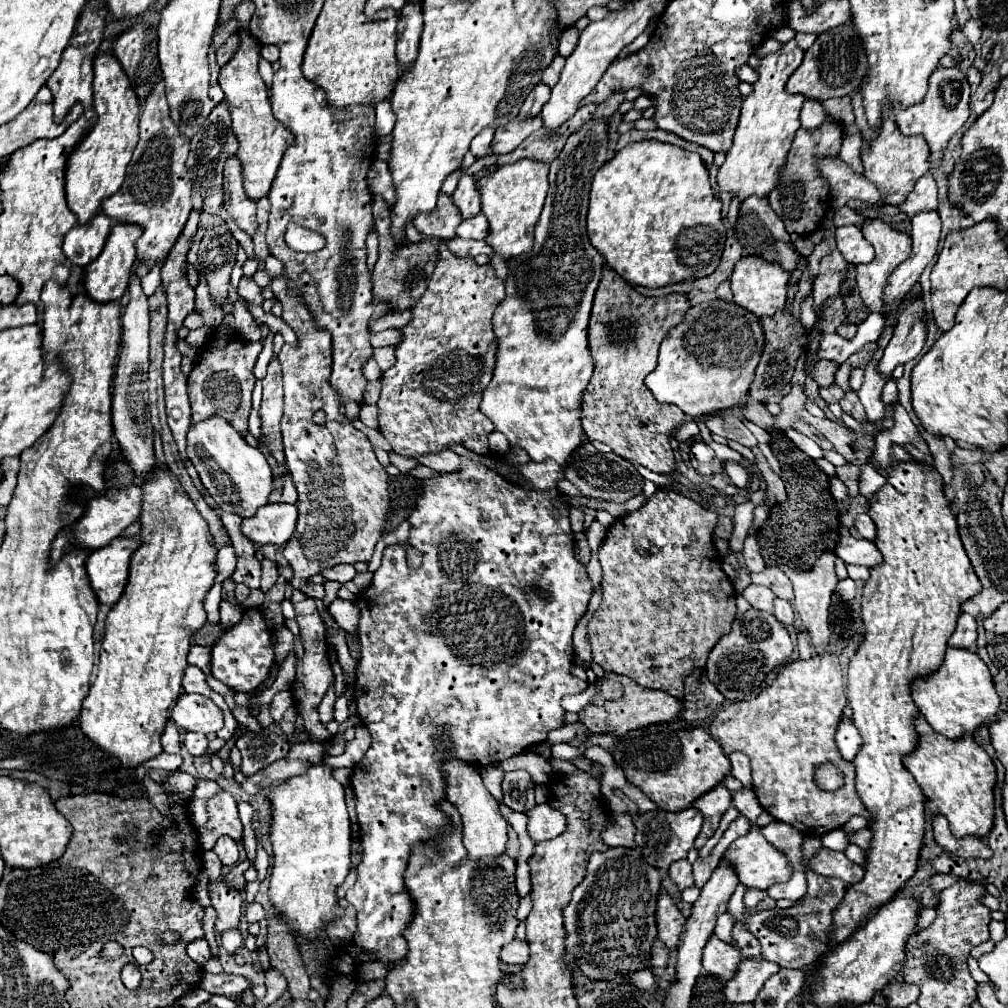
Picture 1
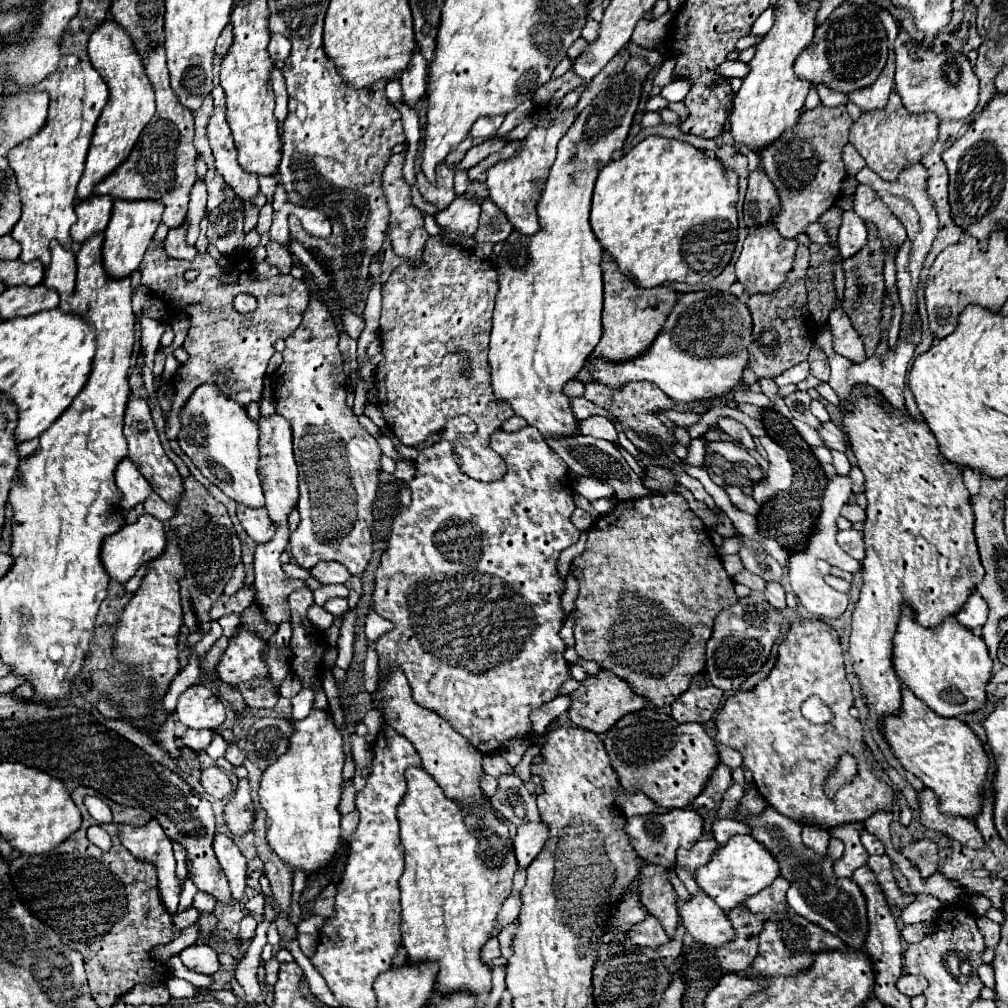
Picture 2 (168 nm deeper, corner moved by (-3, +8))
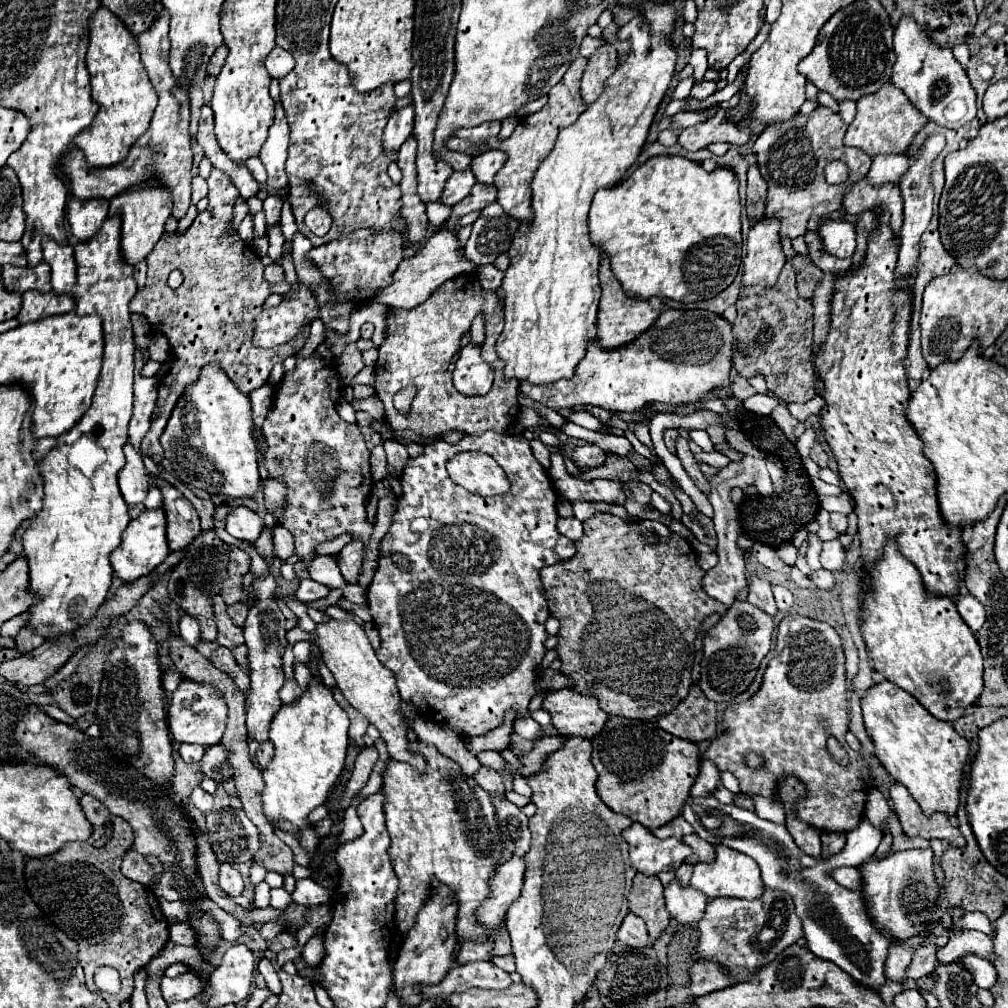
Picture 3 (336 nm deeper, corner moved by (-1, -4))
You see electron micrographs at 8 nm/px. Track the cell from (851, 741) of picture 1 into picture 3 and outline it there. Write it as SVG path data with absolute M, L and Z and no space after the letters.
M713 795L711 797L689 797L689 801L685 801L685 807L681 811L683 819L693 827L693 831L705 839L711 845L727 845L739 853L749 855L751 859L757 861L759 869L761 869L761 877L765 887L769 889L781 889L787 891L793 901L795 901L795 909L799 919L803 921L803 931L805 931L805 939L807 939L807 947L813 955L817 955L823 961L831 961L835 963L839 969L843 969L845 973L849 973L855 981L859 981L859 985L867 985L873 991L877 991L883 983L885 983L885 959L887 959L887 949L889 949L889 939L885 935L881 935L873 921L867 917L867 909L863 903L863 897L857 891L849 891L841 885L837 885L831 877L829 871L833 871L835 867L843 867L843 865L855 865L855 863L863 863L869 857L873 857L873 853L877 851L877 845L881 843L881 831L877 827L873 827L869 823L867 817L863 817L863 825L859 825L859 829L851 829L851 833L847 833L847 845L843 847L841 853L819 861L815 857L805 855L793 841L791 833L787 831L785 825L777 825L771 821L765 821L761 817L757 817L753 811L745 811L739 809L735 805L723 805L719 803Z

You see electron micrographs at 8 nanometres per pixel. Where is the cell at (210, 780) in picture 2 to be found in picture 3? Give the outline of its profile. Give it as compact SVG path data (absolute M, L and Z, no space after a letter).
M197 787L197 789L193 789L193 795L191 795L191 801L193 801L193 805L197 807L197 809L211 809L213 807L213 797L207 793L207 791L203 791L201 787Z

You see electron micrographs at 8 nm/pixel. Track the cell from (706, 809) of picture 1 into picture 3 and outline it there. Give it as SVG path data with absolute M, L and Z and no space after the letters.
M701 757L699 775L691 787L691 797L709 797L713 795L717 785L719 785L719 769L709 759Z

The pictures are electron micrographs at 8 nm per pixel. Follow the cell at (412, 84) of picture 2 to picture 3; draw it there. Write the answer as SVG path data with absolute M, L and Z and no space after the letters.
M413 105L397 109L385 127L383 149L385 151L399 151L403 141L411 135L411 125L413 125Z

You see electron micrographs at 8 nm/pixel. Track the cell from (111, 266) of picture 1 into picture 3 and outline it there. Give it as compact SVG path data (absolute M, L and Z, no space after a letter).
M139 185L139 189L127 189L127 193L119 193L119 197L113 197L110 200L109 213L121 215L123 257L127 263L135 265L151 253L159 237L163 235L165 221L171 215L171 193L167 193L167 189L159 189L159 185Z

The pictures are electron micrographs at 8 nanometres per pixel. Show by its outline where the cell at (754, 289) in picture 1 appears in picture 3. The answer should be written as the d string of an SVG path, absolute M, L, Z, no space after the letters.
M763 217L751 227L747 235L747 255L743 259L743 287L771 287L777 283L779 271L785 265L779 227L779 219L769 217Z

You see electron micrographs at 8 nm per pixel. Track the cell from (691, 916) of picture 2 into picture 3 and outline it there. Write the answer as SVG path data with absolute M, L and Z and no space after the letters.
M673 879L665 887L665 905L673 919L677 919L681 925L697 925L705 913L707 895L699 893L697 889L679 885L677 879Z

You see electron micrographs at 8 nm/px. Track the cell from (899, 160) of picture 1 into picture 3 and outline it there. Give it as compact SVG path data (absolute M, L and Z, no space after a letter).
M887 83L877 93L861 97L857 101L857 115L853 123L847 127L845 145L859 147L871 157L879 153L905 153L909 143L925 123L927 123L927 117L923 117L919 109L915 109L907 101L907 95L901 89L895 89L893 83Z

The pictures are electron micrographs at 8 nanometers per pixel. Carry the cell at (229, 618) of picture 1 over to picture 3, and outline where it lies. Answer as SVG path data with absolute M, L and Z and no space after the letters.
M329 619L325 623L319 623L313 633L307 633L307 631L301 631L300 628L294 627L287 632L286 638L290 647L293 647L297 641L315 643L321 651L321 657L323 657L325 665L333 673L337 687L345 695L345 699L357 711L361 711L369 719L369 723L373 723L379 729L381 737L387 743L389 755L397 761L413 765L417 771L423 771L423 767L425 767L423 757L421 755L411 755L407 751L407 731L411 729L411 723L399 713L401 697L399 697L399 691L397 691L397 685L395 685L395 675L379 663L363 627L359 627L353 619L345 619L345 621Z

